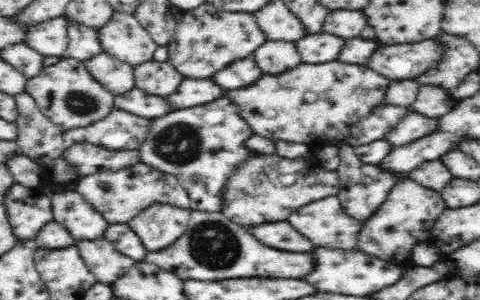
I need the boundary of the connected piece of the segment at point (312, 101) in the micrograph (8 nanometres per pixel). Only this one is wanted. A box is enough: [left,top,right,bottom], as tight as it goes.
[224,60,390,147]

